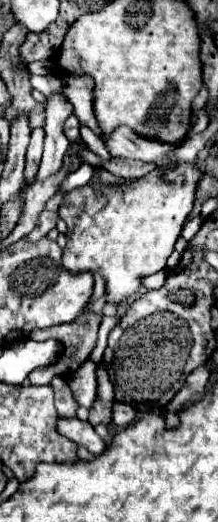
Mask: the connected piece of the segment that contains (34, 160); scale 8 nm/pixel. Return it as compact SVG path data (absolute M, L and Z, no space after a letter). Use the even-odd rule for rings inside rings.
M32 129L30 145L28 145L28 151L26 151L26 169L24 169L26 183L36 181L38 165L40 165L40 159L42 159L42 143L44 143L44 131L42 129Z

